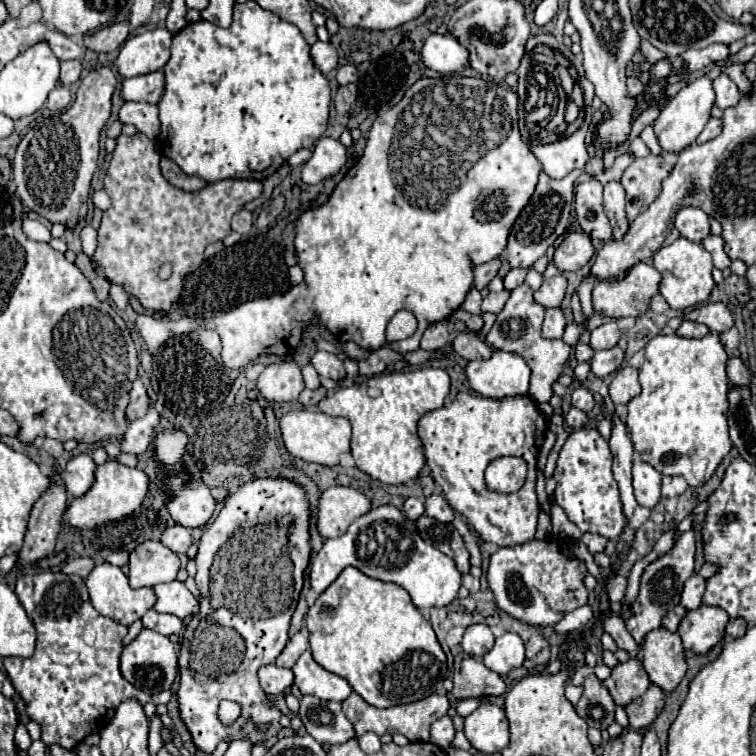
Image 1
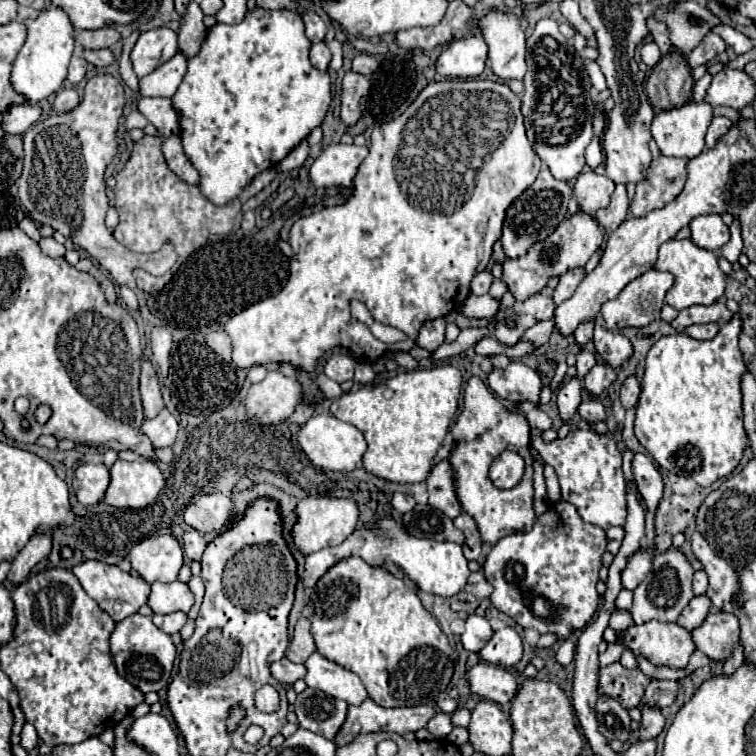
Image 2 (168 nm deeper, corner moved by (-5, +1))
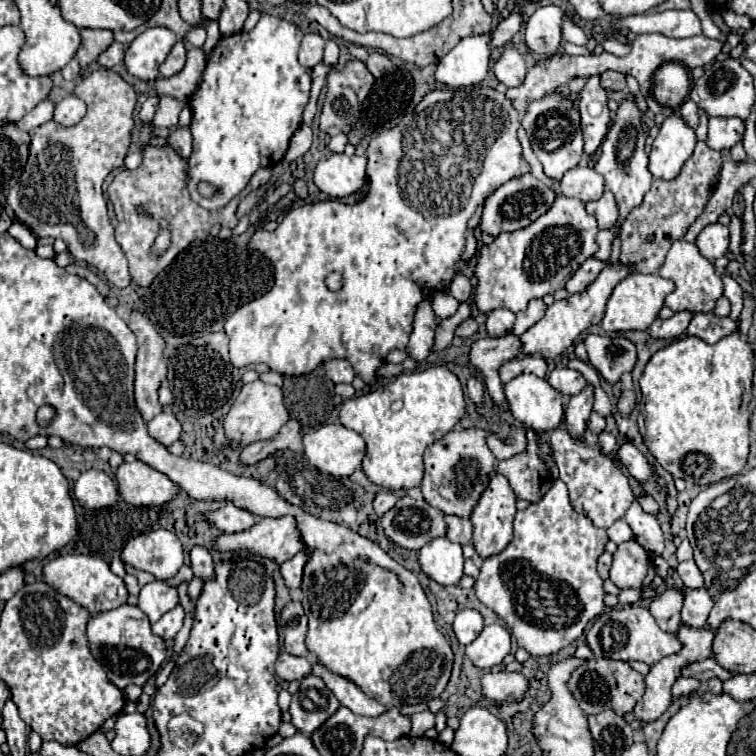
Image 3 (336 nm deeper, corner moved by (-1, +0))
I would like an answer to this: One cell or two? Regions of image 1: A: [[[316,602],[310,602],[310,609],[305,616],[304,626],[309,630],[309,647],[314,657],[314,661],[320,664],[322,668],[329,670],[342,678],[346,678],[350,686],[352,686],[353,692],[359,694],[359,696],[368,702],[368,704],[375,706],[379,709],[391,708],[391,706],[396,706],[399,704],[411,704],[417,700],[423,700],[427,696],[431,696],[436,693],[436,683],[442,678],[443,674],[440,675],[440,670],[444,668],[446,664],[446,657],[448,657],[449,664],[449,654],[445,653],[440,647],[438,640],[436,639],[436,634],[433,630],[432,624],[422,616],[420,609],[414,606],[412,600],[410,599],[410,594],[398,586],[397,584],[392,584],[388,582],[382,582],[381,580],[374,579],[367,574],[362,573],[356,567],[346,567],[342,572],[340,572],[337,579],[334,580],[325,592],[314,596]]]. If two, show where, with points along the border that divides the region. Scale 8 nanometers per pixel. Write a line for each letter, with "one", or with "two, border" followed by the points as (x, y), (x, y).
A: one

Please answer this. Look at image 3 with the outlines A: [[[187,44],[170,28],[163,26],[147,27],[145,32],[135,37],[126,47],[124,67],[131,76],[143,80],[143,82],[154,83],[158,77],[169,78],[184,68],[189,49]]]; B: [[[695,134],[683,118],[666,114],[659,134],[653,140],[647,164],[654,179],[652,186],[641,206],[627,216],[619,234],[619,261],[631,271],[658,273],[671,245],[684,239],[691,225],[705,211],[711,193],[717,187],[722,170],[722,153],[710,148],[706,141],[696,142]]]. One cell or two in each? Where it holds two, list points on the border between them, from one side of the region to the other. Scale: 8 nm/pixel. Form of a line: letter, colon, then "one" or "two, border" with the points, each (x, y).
A: two, border (178, 37), (158, 67), (160, 76)
B: two, border (696, 142), (693, 151), (673, 179), (654, 179)

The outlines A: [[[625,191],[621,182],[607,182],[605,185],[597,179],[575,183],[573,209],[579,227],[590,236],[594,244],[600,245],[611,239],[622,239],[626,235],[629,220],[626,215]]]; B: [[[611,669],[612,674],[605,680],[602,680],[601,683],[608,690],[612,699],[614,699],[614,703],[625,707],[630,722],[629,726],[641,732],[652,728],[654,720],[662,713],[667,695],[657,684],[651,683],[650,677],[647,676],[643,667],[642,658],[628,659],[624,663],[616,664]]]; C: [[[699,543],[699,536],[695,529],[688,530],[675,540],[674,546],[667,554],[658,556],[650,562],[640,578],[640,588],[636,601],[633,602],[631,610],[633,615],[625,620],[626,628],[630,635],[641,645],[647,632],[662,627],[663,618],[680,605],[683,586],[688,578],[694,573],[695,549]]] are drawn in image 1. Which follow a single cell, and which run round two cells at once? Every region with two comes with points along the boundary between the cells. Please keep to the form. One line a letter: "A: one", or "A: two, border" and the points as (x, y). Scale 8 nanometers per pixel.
A: two, border (603, 185), (602, 207), (609, 221), (612, 238)
B: two, border (651, 683), (638, 697), (624, 706)
C: one

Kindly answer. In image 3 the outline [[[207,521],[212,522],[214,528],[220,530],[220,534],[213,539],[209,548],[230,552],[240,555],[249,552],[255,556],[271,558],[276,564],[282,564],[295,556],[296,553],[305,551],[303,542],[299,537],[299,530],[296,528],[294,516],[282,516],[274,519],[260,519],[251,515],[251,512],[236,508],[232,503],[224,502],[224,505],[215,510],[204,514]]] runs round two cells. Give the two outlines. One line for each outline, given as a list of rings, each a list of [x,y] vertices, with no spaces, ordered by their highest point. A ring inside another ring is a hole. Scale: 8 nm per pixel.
[[[224,502],[224,505],[215,510],[204,514],[207,521],[212,522],[214,528],[219,529],[220,533],[239,533],[254,527],[256,517],[251,512],[236,508],[232,503]]]
[[[282,516],[281,518],[274,519],[260,519],[257,518],[254,527],[249,530],[239,533],[220,533],[210,547],[213,550],[220,550],[221,552],[230,552],[234,555],[240,555],[249,552],[255,556],[271,558],[276,564],[282,564],[295,556],[296,553],[305,551],[303,542],[299,537],[299,530],[296,528],[296,521],[294,516]]]

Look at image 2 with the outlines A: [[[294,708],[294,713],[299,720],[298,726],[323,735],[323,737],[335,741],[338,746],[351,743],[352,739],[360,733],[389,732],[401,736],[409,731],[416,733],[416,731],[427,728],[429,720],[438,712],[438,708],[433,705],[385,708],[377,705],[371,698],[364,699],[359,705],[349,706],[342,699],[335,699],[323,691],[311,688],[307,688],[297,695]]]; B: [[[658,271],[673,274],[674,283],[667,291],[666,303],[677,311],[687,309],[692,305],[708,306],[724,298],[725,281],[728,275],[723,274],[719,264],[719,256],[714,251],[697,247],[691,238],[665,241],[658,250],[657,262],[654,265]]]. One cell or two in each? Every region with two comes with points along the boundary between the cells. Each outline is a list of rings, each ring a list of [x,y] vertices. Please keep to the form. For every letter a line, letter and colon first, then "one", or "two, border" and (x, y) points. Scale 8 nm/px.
A: two, border (349, 706), (346, 718), (335, 735), (335, 740)
B: one

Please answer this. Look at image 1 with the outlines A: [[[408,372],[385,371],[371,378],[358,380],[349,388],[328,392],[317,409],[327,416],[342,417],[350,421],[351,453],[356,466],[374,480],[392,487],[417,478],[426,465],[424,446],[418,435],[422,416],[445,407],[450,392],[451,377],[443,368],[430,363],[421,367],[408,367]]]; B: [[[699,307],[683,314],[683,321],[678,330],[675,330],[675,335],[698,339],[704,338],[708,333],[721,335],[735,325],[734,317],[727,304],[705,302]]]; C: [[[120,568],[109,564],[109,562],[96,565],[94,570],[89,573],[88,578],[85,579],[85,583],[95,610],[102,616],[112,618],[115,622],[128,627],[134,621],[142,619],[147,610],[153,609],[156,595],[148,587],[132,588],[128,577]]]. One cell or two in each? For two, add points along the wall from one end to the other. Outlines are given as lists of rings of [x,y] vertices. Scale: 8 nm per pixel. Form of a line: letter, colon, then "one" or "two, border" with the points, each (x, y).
A: one
B: two, border (683, 320), (703, 323), (710, 332)
C: one

